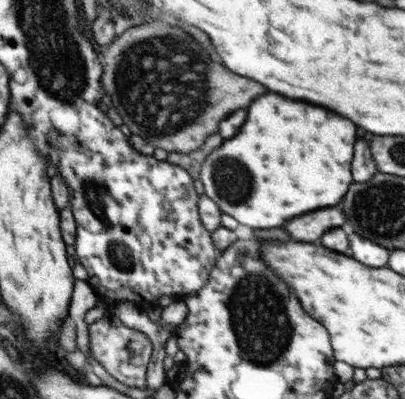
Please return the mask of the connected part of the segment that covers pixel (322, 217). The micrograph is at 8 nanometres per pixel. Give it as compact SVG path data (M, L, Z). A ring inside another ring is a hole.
M330 208L330 210L318 210L318 214L306 214L306 218L294 218L290 226L282 226L290 234L290 238L300 240L300 242L312 242L320 238L328 228L342 226L344 216L340 210Z

